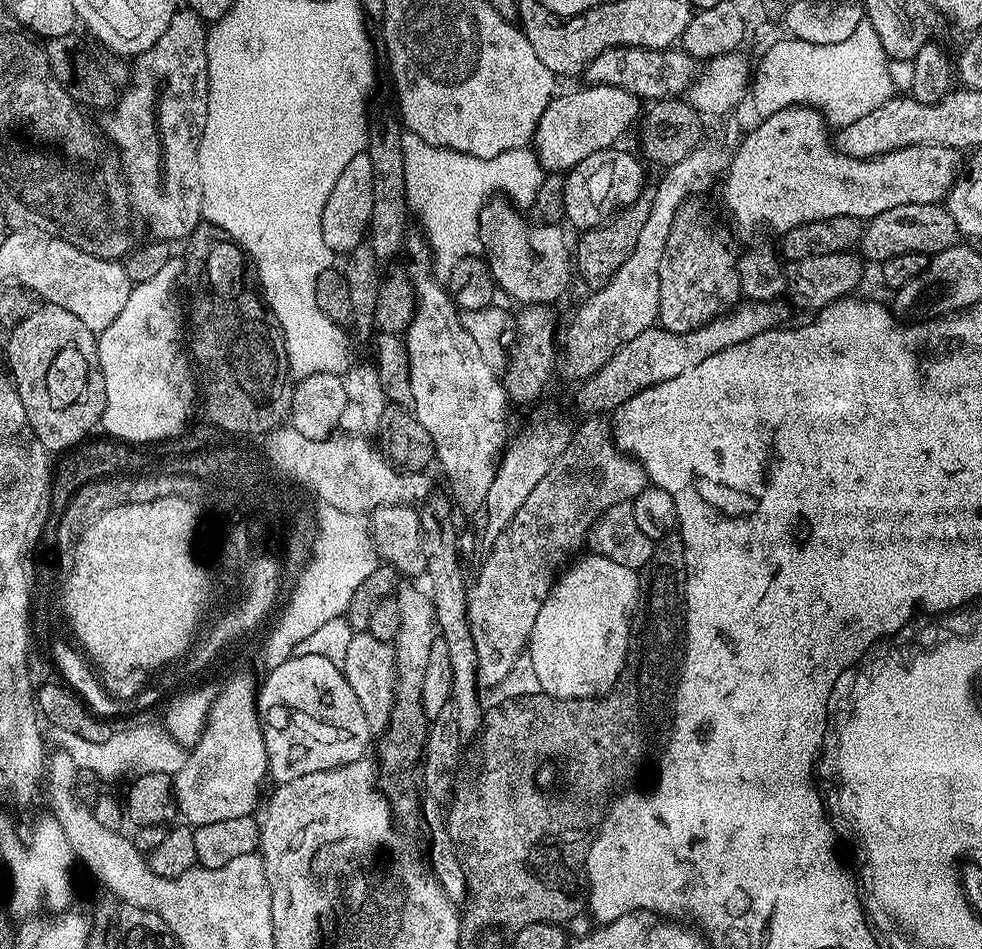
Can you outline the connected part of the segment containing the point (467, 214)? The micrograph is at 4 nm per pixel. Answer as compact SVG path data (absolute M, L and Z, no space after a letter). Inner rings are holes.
M409 131L404 132L402 150L406 162L408 203L415 219L417 216L424 227L422 235L432 252L435 275L447 277L462 258L475 256L481 251L480 215L490 197L496 194L496 184L508 188L508 176L500 176L500 172L512 172L512 168L504 168L496 157L478 158L434 144L426 148L424 139ZM424 151L428 151L428 168L424 165Z

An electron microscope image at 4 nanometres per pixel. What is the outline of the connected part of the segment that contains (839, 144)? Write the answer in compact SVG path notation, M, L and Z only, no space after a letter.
M896 94L882 106L878 106L876 111L839 129L834 144L840 152L860 159L881 156L910 145L932 144L936 140L936 128L932 126L932 120L934 103L922 103L909 95Z

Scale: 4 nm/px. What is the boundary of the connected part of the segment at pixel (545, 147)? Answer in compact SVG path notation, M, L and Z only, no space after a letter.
M591 84L577 92L561 91L547 106L536 127L534 151L549 173L567 173L582 158L590 158L603 148L611 148L628 127L637 123L642 112L639 96L618 85Z

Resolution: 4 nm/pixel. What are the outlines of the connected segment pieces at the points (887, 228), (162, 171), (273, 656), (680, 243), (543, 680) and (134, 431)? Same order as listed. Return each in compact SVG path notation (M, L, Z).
M943 203L911 204L894 206L863 225L863 236L859 241L859 251L865 261L883 262L894 254L914 254L921 252L929 258L937 256L942 250L950 250L961 243L962 233L954 218Z
M181 7L170 18L166 34L140 56L135 57L130 83L119 93L108 116L102 124L102 132L120 154L120 162L128 182L128 194L132 198L132 211L148 223L151 235L169 242L187 241L202 223L202 178L198 174L198 146L206 126L208 113L208 67L206 66L206 21L191 8Z
M327 506L319 509L321 512L316 516L316 537L312 540L310 551L303 561L303 568L295 577L296 585L292 593L287 593L286 603L279 609L271 627L271 641L268 646L268 660L282 660L286 662L289 656L297 651L298 644L304 638L323 626L331 619L338 619L345 615L350 604L350 598L354 596L354 590L370 576L378 567L376 547L372 544L372 532L368 529L368 520L358 514L346 514L346 510L334 510Z
M686 202L676 211L674 230L666 238L666 250L662 254L662 266L658 266L658 321L659 327L667 332L689 332L701 328L706 322L723 312L731 312L741 303L740 279L738 278L737 253L728 249L728 244L700 217L700 208L696 202Z
M588 554L585 560L579 560L565 567L552 585L542 610L538 610L538 619L534 622L526 649L526 660L532 663L532 672L540 683L537 684L539 691L555 700L573 702L607 697L616 687L626 664L628 636L632 633L632 613L636 611L636 599L640 593L637 569L618 566L618 562L595 554Z
M173 258L166 262L166 266L162 266L162 270L158 270L147 281L141 284L133 284L130 290L130 298L126 298L126 306L122 306L122 314L118 314L118 318L114 318L114 322L110 322L110 326L106 326L104 332L99 333L96 341L96 353L100 359L100 369L102 370L102 378L104 379L104 389L106 390L106 423L108 428L112 428L112 432L116 432L116 436L122 438L130 438L132 440L153 440L160 436L168 436L168 432L176 432L176 428L180 428L180 424L184 424L184 412L188 412L190 406L190 397L192 396L192 384L188 384L188 368L184 368L184 356L180 353L180 344L186 338L186 324L182 319L182 304L176 301L176 283L181 283L182 277L186 272L186 264L183 259Z

